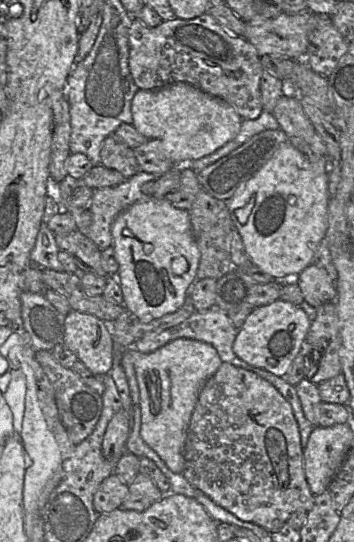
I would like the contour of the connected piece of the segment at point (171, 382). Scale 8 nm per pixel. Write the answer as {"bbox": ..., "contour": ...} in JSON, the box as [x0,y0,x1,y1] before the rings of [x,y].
{"bbox":[132,338,222,473],"contour":[[[179,338],[151,353],[132,350],[132,363],[140,392],[141,437],[175,473],[182,473],[185,465],[185,444],[193,411],[205,382],[222,364],[215,348],[205,342]]]}

